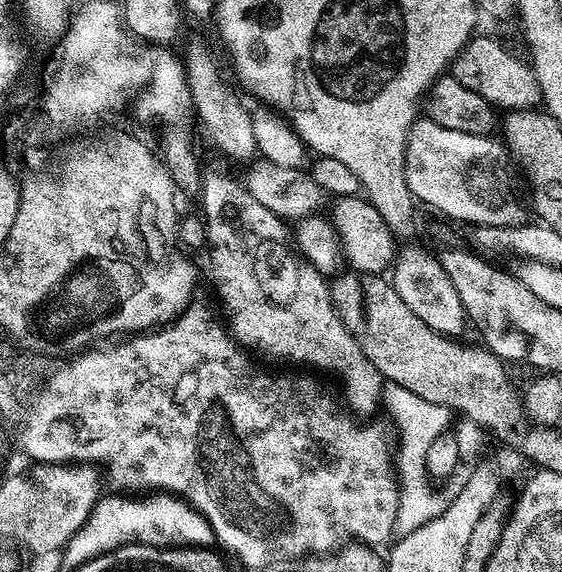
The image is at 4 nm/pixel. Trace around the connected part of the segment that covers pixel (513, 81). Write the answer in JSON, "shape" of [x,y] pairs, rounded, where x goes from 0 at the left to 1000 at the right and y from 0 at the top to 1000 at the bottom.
{"shape":[[[845,61],[810,100],[808,112],[801,115],[797,128],[811,138],[811,145],[833,152],[833,159],[847,159],[847,166],[868,173],[868,180],[888,192],[956,192],[966,182],[961,145],[956,143],[945,108],[934,98],[931,100],[920,100],[897,73],[884,72],[879,65]]]}

